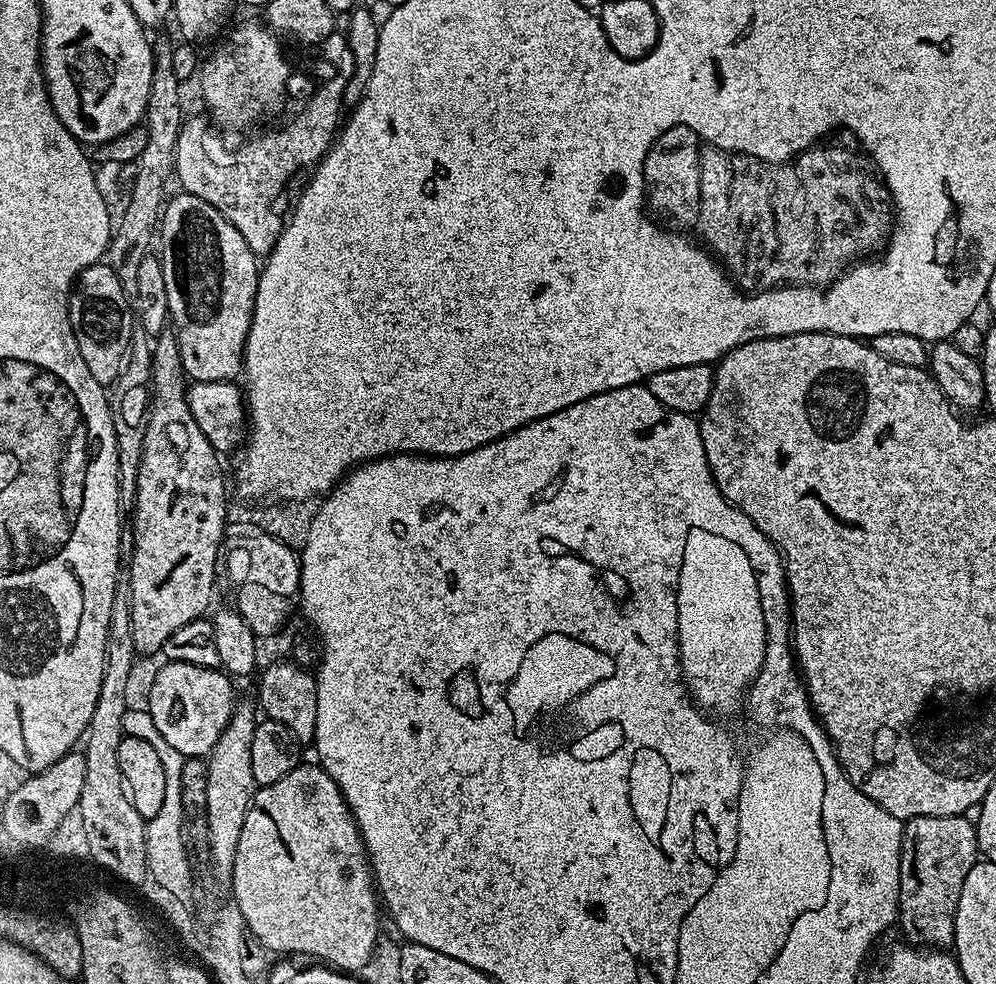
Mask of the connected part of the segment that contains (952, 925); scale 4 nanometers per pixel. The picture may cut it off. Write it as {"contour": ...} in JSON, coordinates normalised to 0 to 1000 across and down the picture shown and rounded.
{"contour":[[[923,829],[911,834],[906,848],[906,860],[904,861],[904,921],[902,924],[902,943],[908,946],[907,954],[917,961],[930,963],[951,964],[952,958],[959,956],[962,951],[962,913],[966,913],[966,896],[970,896],[970,888],[982,876],[982,863],[980,861],[980,839],[970,835],[967,829]]]}

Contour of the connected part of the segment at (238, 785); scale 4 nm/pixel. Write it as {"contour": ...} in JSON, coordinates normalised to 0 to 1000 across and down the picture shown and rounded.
{"contour":[[[245,711],[234,718],[229,737],[207,769],[207,819],[203,829],[209,832],[209,870],[213,873],[213,886],[218,896],[225,900],[232,899],[239,852],[243,852],[243,835],[247,835],[247,823],[252,819],[253,808],[259,800],[255,777],[251,775],[251,757],[255,755],[259,735],[259,720],[254,712],[253,715]]]}

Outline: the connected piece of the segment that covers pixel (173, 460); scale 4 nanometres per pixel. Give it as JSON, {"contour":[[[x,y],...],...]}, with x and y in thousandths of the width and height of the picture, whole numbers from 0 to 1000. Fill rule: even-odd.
{"contour":[[[166,335],[153,350],[153,405],[139,474],[137,514],[131,520],[135,543],[131,616],[138,664],[160,664],[175,640],[208,623],[205,621],[213,610],[219,561],[230,527],[221,467],[207,441],[199,437],[195,421],[191,421],[177,338]]]}

